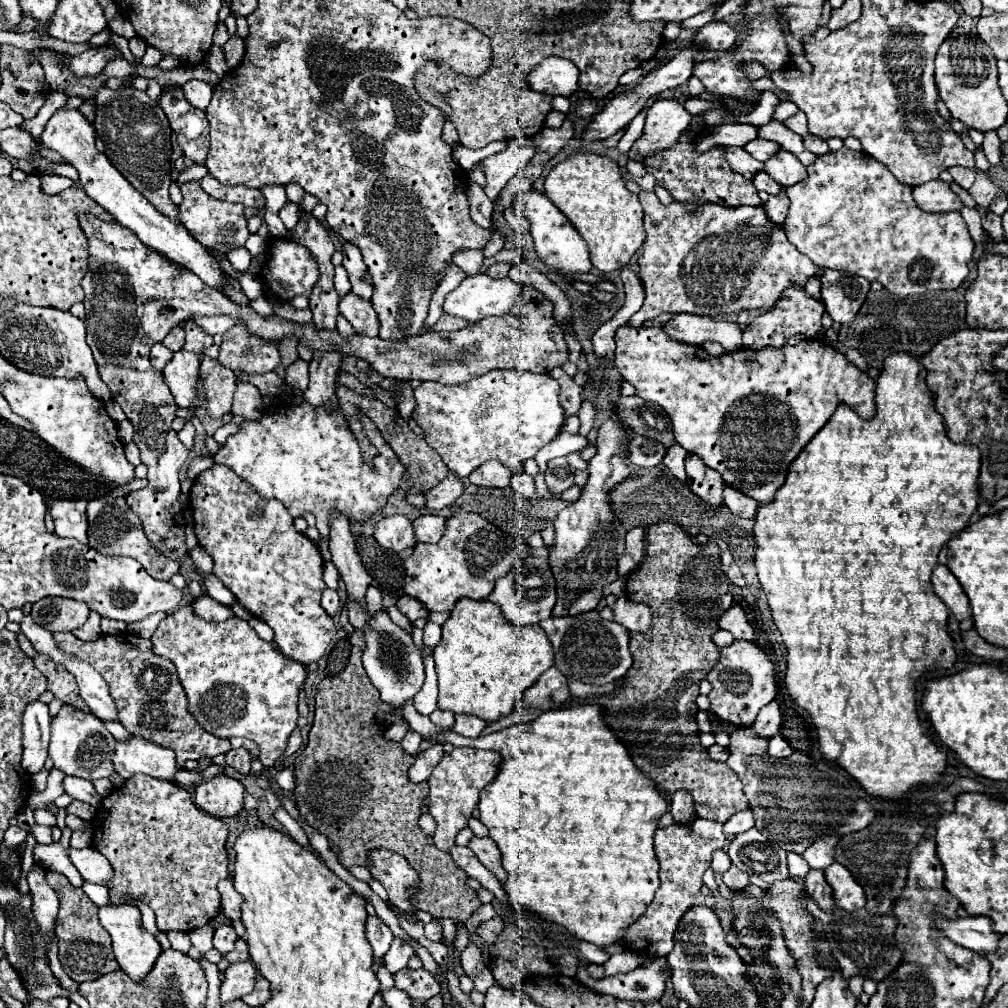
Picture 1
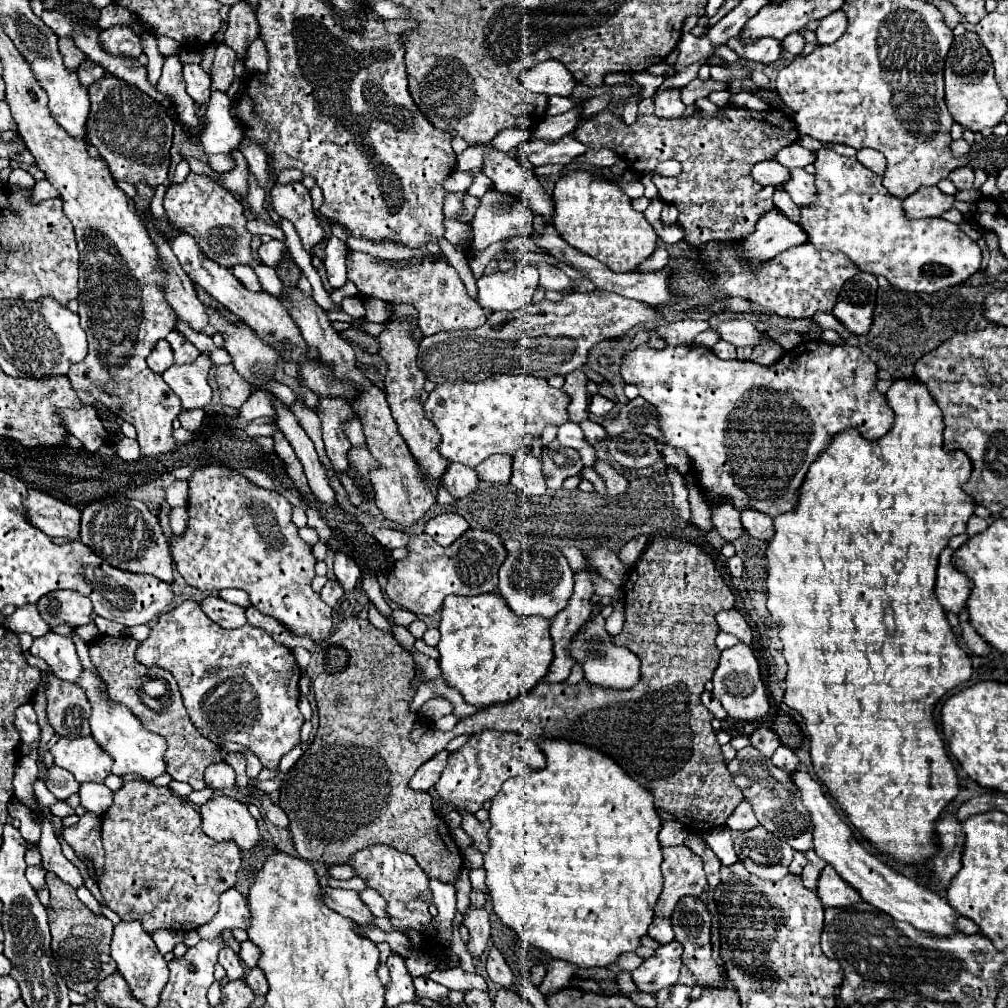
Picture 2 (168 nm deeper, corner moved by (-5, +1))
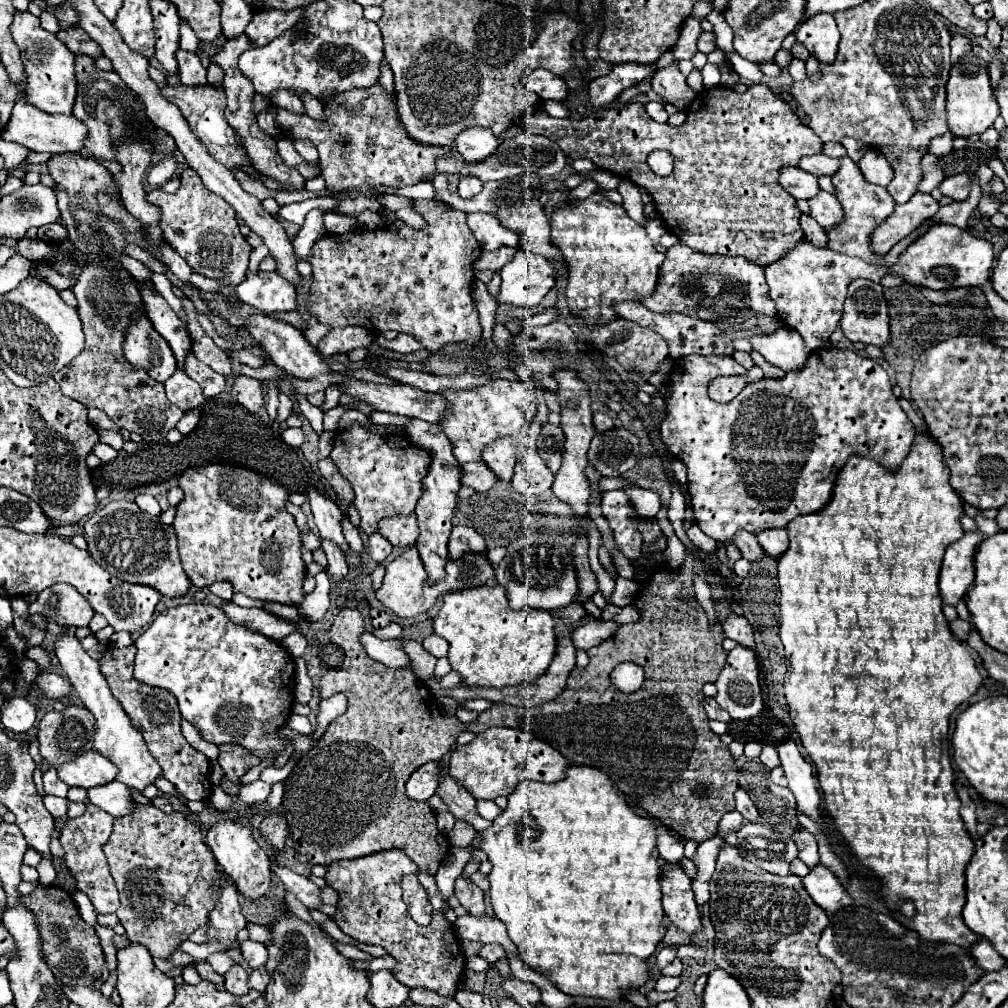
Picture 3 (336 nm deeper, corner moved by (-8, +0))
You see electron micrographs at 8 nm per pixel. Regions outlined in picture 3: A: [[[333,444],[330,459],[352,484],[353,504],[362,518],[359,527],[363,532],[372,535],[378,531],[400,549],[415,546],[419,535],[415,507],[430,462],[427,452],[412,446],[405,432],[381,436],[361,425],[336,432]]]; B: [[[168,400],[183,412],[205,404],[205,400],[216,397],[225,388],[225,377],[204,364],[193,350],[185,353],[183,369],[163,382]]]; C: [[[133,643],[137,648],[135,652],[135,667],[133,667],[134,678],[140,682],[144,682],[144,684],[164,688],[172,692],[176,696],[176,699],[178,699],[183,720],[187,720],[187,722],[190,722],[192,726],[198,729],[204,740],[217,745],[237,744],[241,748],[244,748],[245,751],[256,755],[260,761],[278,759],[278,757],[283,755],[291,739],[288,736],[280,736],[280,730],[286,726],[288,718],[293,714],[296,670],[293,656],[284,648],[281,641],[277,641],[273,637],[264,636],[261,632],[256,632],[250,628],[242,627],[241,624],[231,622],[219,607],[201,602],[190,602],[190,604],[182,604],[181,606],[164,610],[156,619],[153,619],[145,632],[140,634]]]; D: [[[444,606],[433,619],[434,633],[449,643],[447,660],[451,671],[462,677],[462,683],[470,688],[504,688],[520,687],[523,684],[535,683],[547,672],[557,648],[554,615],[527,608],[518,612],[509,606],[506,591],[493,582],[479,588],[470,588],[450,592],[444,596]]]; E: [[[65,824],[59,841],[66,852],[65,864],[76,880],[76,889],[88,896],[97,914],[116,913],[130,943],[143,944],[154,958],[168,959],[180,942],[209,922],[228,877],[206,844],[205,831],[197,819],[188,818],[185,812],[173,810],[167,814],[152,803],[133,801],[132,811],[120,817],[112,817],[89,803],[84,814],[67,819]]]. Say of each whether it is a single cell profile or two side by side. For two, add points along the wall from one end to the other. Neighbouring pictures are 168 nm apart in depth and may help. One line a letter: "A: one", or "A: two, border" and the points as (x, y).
A: two, border (414, 513), (385, 516), (377, 523), (377, 530)
B: two, border (183, 369), (199, 385), (203, 394), (207, 397)
C: one
D: one
E: two, border (114, 817), (111, 834), (102, 849), (118, 892), (119, 905), (116, 912)

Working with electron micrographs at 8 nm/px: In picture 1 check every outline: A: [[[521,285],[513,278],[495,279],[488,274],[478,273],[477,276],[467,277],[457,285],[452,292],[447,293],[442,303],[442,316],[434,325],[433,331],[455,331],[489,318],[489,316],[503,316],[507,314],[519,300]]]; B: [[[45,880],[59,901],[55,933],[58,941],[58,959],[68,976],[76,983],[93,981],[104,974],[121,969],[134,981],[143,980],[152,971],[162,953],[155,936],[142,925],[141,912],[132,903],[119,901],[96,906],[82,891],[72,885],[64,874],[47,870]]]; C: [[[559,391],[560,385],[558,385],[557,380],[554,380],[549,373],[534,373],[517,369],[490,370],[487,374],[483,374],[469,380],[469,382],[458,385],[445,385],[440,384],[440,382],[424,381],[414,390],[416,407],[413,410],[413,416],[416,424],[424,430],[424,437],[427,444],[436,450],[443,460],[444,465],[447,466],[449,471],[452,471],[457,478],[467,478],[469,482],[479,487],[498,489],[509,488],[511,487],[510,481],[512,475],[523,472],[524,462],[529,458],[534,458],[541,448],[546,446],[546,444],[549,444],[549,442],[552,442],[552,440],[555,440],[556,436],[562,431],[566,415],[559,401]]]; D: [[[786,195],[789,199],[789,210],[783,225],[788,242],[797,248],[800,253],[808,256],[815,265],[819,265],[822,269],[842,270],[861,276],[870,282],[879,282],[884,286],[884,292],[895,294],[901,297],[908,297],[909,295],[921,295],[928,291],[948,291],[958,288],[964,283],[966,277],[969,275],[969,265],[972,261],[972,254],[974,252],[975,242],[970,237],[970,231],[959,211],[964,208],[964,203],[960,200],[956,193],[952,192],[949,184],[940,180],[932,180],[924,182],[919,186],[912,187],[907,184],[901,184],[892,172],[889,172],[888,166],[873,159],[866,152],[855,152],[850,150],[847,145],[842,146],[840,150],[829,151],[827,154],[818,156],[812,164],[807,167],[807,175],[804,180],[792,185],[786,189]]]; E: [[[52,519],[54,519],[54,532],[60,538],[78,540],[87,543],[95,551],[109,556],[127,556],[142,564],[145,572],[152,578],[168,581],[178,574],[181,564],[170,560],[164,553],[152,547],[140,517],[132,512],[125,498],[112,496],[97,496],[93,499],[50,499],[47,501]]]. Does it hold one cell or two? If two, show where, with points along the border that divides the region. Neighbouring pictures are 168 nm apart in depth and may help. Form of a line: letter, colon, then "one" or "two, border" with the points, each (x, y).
A: two, border (442, 313), (465, 319), (469, 323)
B: two, border (98, 906), (97, 917), (99, 923), (107, 931), (113, 955), (120, 968)
C: two, border (513, 474), (499, 461), (489, 459), (476, 467), (466, 477)
D: two, border (913, 189), (911, 191), (913, 199), (926, 212), (958, 211)
E: two, border (91, 499), (86, 507), (87, 542)

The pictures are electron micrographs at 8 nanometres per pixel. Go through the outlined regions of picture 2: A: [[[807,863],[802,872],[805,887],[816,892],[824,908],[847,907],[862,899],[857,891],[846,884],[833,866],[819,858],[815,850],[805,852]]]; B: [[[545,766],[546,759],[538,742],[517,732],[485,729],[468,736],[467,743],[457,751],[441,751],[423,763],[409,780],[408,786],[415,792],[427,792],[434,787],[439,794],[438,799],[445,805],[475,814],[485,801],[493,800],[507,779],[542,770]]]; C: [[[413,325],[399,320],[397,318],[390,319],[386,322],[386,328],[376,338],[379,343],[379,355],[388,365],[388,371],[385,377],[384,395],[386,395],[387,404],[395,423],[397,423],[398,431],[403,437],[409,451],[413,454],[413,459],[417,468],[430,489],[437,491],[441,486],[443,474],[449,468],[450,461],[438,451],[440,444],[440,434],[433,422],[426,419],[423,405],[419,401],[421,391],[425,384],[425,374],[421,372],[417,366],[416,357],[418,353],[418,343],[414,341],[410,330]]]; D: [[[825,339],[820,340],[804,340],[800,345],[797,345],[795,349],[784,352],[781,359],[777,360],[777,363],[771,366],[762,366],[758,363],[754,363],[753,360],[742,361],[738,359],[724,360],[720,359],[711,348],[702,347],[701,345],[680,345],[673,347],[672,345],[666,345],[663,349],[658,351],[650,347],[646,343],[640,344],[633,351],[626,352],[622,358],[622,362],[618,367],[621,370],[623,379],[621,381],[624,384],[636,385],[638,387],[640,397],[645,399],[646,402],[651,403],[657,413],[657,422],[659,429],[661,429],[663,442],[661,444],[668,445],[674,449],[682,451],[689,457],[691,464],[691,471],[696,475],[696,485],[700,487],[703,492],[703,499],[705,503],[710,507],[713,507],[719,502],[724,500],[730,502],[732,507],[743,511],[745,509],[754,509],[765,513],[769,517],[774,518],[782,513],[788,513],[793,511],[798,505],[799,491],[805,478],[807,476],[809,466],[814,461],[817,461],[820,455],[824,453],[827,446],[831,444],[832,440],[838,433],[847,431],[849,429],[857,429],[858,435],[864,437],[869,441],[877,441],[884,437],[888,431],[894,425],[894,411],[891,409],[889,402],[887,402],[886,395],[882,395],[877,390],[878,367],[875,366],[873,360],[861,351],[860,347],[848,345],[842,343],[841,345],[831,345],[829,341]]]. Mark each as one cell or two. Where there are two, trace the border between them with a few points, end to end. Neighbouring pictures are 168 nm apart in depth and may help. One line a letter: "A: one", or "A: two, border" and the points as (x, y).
A: two, border (828, 864), (820, 872), (816, 880), (816, 891)
B: two, border (449, 753), (442, 770), (434, 786)
C: one
D: one

